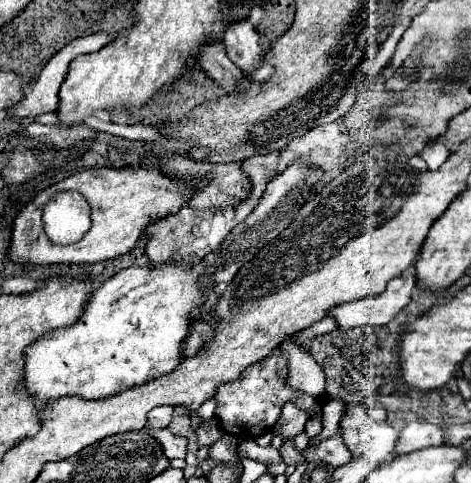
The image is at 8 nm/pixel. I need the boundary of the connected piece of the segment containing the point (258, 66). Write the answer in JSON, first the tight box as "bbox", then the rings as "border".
{"bbox":[222,17,274,83],"border":[[[248,17],[226,27],[222,41],[232,63],[236,63],[252,81],[266,83],[270,79],[274,67],[264,61],[262,47],[258,45],[258,31]]]}

